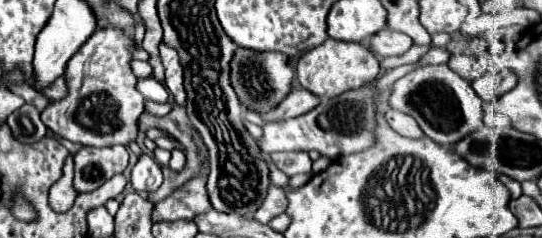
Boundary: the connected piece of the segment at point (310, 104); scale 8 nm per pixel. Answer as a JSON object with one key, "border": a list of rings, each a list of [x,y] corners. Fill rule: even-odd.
{"border":[[[294,88],[286,98],[284,102],[280,102],[280,106],[272,112],[268,112],[264,116],[264,120],[268,122],[276,122],[276,120],[286,120],[286,118],[294,118],[294,116],[300,116],[300,114],[306,114],[310,112],[314,106],[318,106],[318,98],[314,94],[308,94],[308,90],[304,88]]]}

